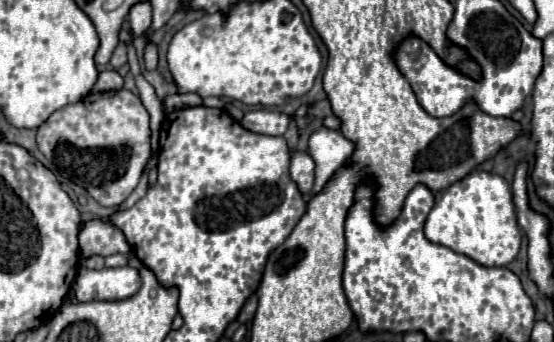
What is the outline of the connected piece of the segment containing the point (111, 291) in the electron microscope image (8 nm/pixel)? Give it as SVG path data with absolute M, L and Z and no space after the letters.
M134 267L86 269L78 271L74 291L78 301L118 301L132 297L142 287L140 271Z

